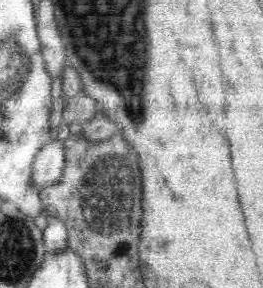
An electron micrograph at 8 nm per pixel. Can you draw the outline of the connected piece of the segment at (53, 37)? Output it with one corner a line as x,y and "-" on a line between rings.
38,23
37,28
47,71
51,74
51,77
62,77
67,65
66,47
57,29
57,24

